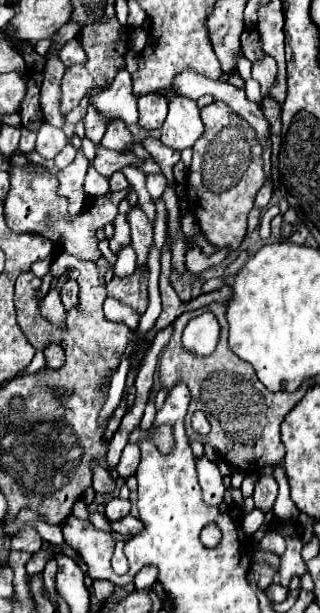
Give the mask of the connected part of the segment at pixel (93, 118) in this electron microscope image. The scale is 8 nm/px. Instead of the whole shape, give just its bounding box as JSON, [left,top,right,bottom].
[85,106,105,146]

